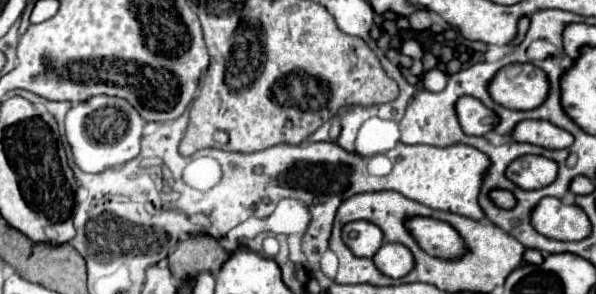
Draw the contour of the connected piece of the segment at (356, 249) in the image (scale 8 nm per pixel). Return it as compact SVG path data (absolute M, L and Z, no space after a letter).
M357 220L357 222L345 224L341 230L341 236L343 236L343 242L347 244L347 248L355 256L361 256L361 258L373 258L375 252L383 244L383 232L367 220Z

